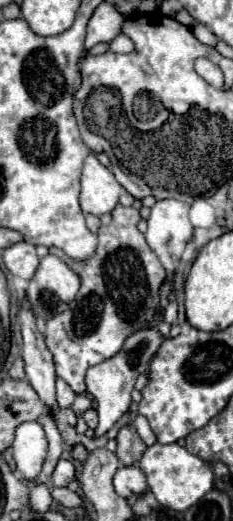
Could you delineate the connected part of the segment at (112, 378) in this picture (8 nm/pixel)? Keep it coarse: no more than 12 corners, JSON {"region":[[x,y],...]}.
{"region":[[129,334],[109,360],[87,370],[103,436],[131,406],[133,384],[165,336]]}

